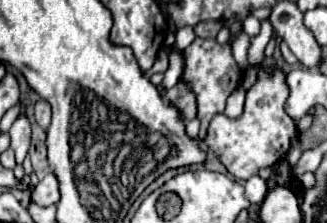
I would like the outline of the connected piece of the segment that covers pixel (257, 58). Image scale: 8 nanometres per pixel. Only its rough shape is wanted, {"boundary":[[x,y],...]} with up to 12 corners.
{"boundary":[[271,22],[251,38],[257,80],[243,114],[217,114],[207,146],[239,180],[281,162],[299,132],[285,72],[263,66]]}

